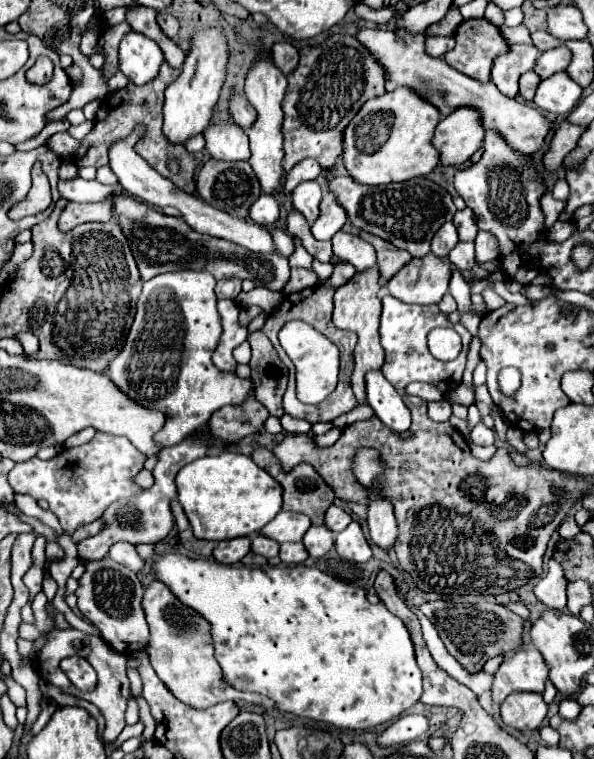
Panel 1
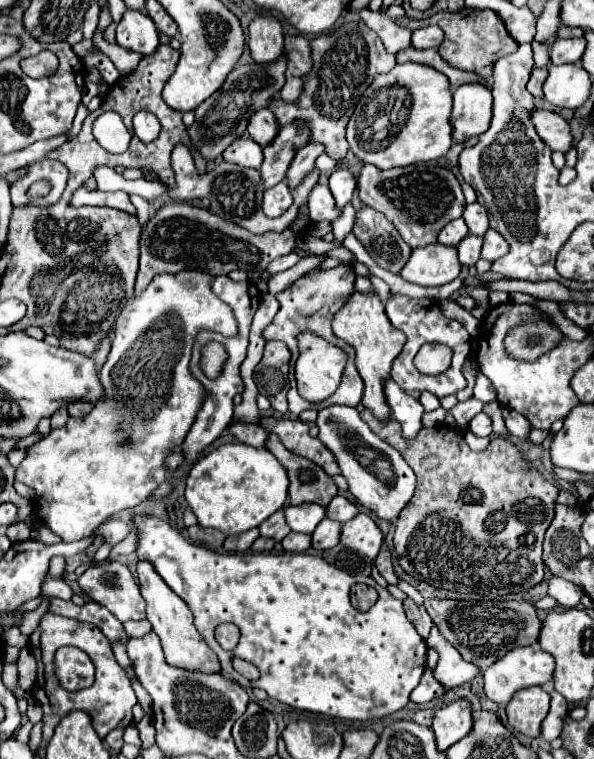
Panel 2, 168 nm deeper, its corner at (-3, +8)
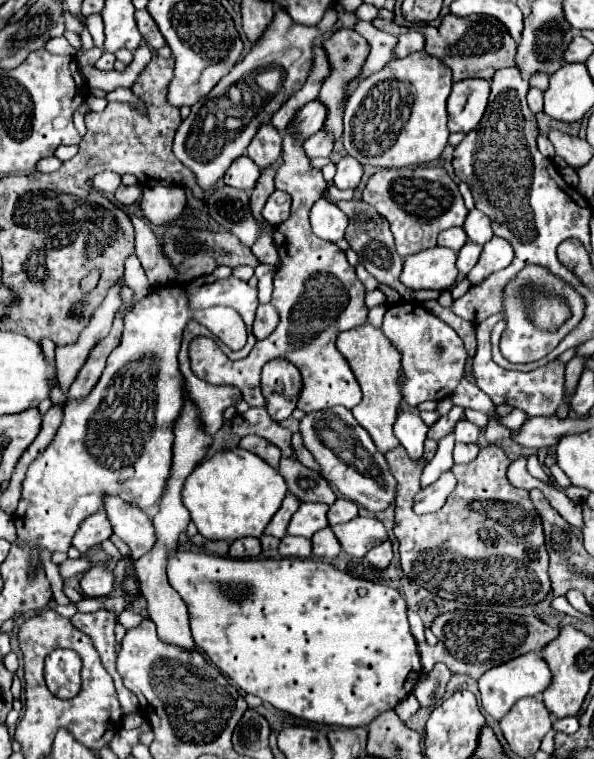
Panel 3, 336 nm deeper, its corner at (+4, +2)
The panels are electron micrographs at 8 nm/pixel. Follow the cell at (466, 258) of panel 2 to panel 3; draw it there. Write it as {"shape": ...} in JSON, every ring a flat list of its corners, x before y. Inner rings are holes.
{"shape":[[466,242,464,248,458,252,456,268,458,268,458,272,460,272,462,276,466,276,466,274,472,270,472,266,474,266,474,264,478,262,478,258,480,258,480,252,482,252,482,246,472,244,472,242]]}

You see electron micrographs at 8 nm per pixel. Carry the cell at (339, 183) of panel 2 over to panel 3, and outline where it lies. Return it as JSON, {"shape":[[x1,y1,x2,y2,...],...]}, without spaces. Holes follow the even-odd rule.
{"shape":[[424,50,414,52,406,58,398,58,388,62,380,72,360,80,358,88,346,102,344,110,344,148,350,156,344,156,336,166,338,172,334,176,334,184,340,190,356,188,362,178,362,164,378,166,378,168,404,168,404,166,420,166,436,160,446,142,448,142,448,118,446,118,446,98,452,88,452,72,438,58,428,56]]}

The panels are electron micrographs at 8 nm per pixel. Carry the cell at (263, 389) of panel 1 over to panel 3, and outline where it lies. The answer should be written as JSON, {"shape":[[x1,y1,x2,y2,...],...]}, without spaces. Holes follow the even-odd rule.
{"shape":[[272,360,264,364,260,388,266,398,266,410,276,422,290,418,300,394,300,372,288,360]]}

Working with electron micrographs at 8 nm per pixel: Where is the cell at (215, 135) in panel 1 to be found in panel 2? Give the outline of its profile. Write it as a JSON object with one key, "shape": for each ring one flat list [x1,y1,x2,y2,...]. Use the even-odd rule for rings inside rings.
{"shape":[[241,138,223,152,223,160,243,168,259,168,263,162,263,148,255,146,251,138]]}

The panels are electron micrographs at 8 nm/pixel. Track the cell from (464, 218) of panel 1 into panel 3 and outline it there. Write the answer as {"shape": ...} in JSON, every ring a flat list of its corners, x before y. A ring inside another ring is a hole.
{"shape":[[476,208,468,212,466,222,464,222,464,232,470,242,474,244,486,244,492,238,492,228,490,228,490,218]]}

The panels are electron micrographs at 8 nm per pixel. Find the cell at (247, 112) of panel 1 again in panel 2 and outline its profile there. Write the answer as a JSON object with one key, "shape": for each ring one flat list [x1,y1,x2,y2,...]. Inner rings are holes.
{"shape":[[265,108,251,116,247,132,259,146,269,146,279,132,279,122,277,122,275,114]]}

